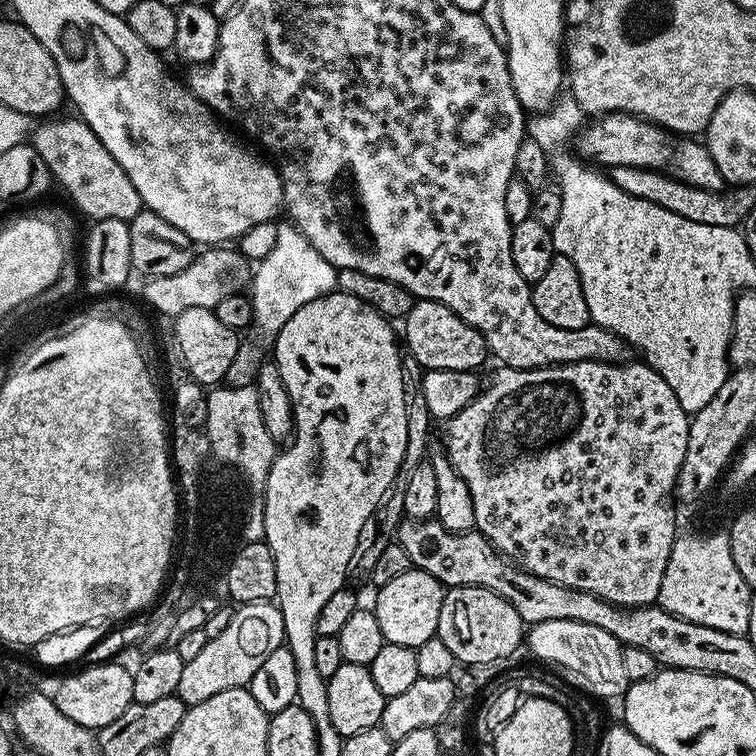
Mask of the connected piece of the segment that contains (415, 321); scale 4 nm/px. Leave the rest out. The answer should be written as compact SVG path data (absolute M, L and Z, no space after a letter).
M416 300L408 316L402 320L402 325L404 325L404 332L402 328L403 343L406 348L406 343L408 343L408 348L412 351L413 358L421 364L421 369L437 368L438 370L470 372L479 369L478 366L484 359L489 359L490 353L480 331L462 322L462 318L458 318L458 314L454 314L454 310L450 310L445 304L439 304L433 300Z

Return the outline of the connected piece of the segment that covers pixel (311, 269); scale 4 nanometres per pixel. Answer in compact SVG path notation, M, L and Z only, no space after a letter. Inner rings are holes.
M291 222L276 224L278 239L274 242L274 250L266 254L256 265L250 281L250 295L252 297L252 328L256 332L256 340L260 344L271 345L276 336L306 306L306 302L314 302L318 298L337 291L337 268L310 242Z

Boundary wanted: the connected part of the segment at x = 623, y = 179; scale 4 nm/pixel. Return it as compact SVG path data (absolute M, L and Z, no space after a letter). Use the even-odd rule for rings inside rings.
M618 166L611 169L610 179L618 190L626 190L634 198L642 198L646 202L654 202L654 206L662 206L662 210L670 210L670 214L682 214L682 218L690 218L690 222L702 222L702 226L737 227L746 215L746 208L740 204L728 204L724 192L711 192L705 188L693 188L683 180L671 174L661 174L655 168L635 168L634 166Z

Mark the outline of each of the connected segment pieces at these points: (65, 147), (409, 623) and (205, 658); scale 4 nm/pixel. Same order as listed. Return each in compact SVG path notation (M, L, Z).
M58 118L44 122L49 122L49 124L42 125L37 132L35 129L30 136L32 147L38 150L38 154L42 154L42 162L46 162L53 181L57 185L61 184L68 191L68 196L76 203L77 210L82 215L89 216L89 221L95 222L106 218L133 220L142 211L140 195L138 190L134 190L134 182L130 182L126 170L122 170L122 166L118 166L118 162L114 162L114 154L110 154L110 150L106 150L106 146L102 146L102 142L98 142L98 134L94 134L94 130L90 130L90 126L83 120L79 118L73 118L73 120L56 119Z
M410 567L398 578L386 582L375 593L374 611L378 618L378 626L382 626L382 634L389 644L418 649L438 630L438 614L442 614L445 585L438 583L433 576L426 574L421 568Z
M259 600L253 604L241 604L228 620L228 625L217 636L213 635L194 658L184 661L182 678L178 681L175 695L186 706L206 702L221 690L234 690L251 685L258 666L284 644L284 623L275 603Z

